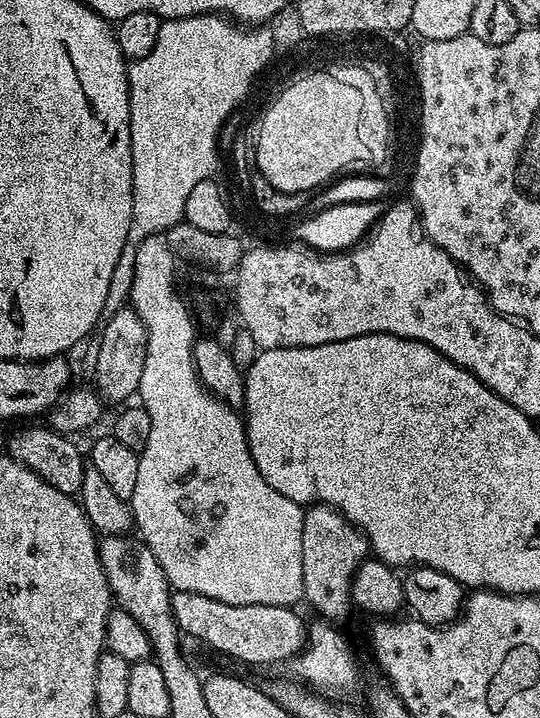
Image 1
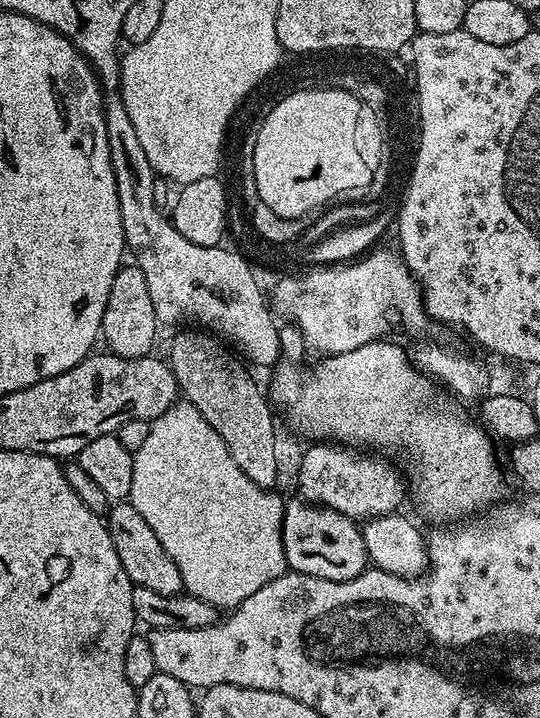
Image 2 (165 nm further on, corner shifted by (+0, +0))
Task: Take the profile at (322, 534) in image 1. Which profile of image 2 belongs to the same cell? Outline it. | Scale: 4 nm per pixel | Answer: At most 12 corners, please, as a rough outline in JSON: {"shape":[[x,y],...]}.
{"shape":[[312,442],[299,495],[367,522],[396,512],[406,480],[384,454]]}

